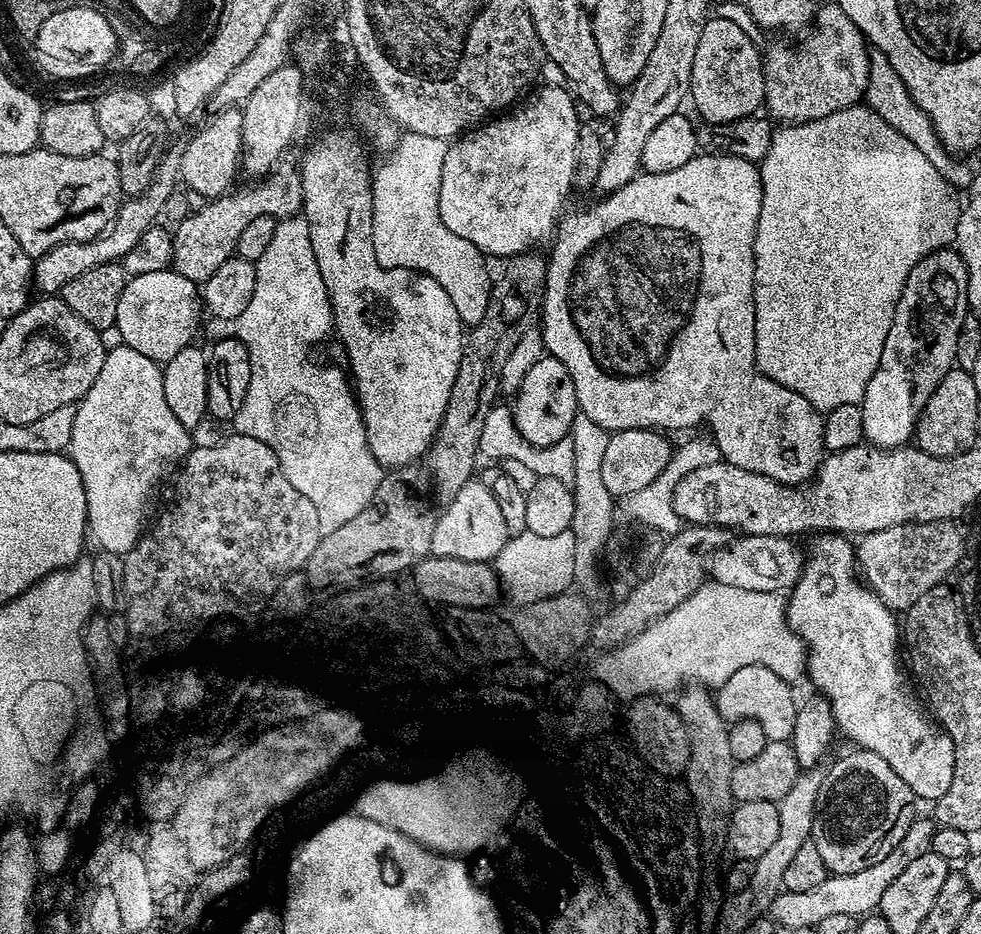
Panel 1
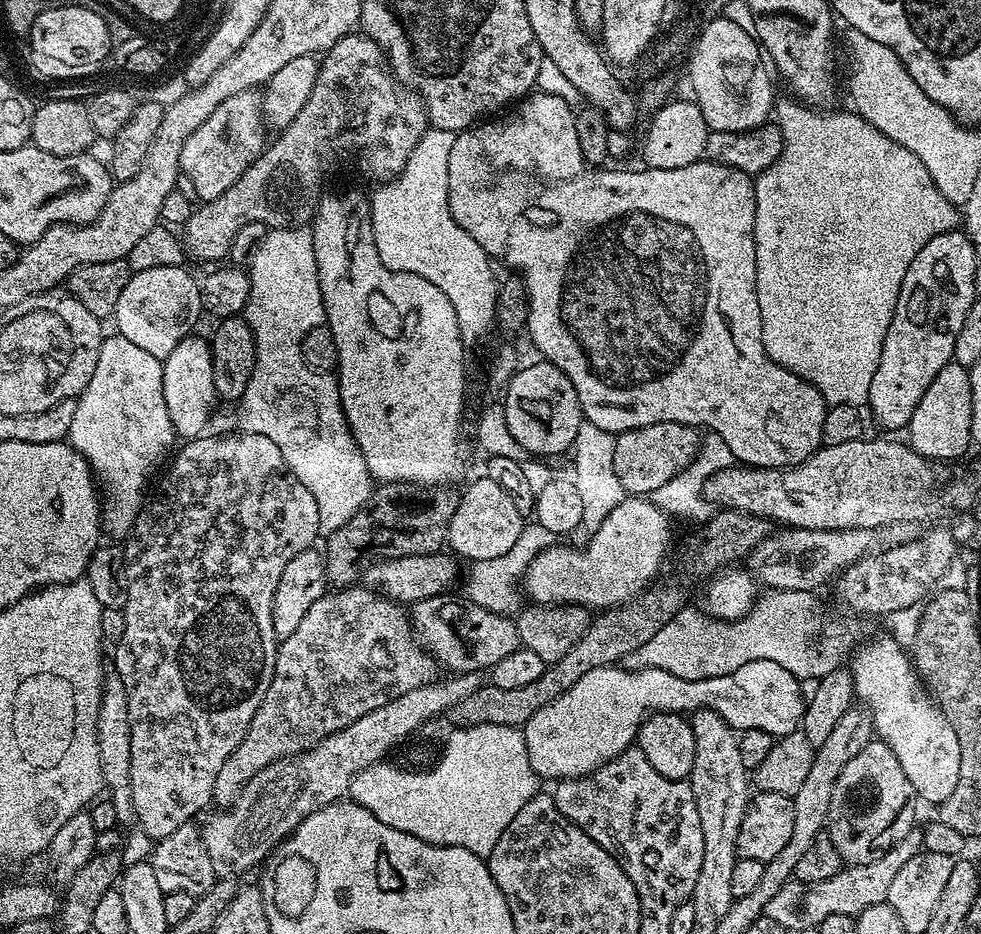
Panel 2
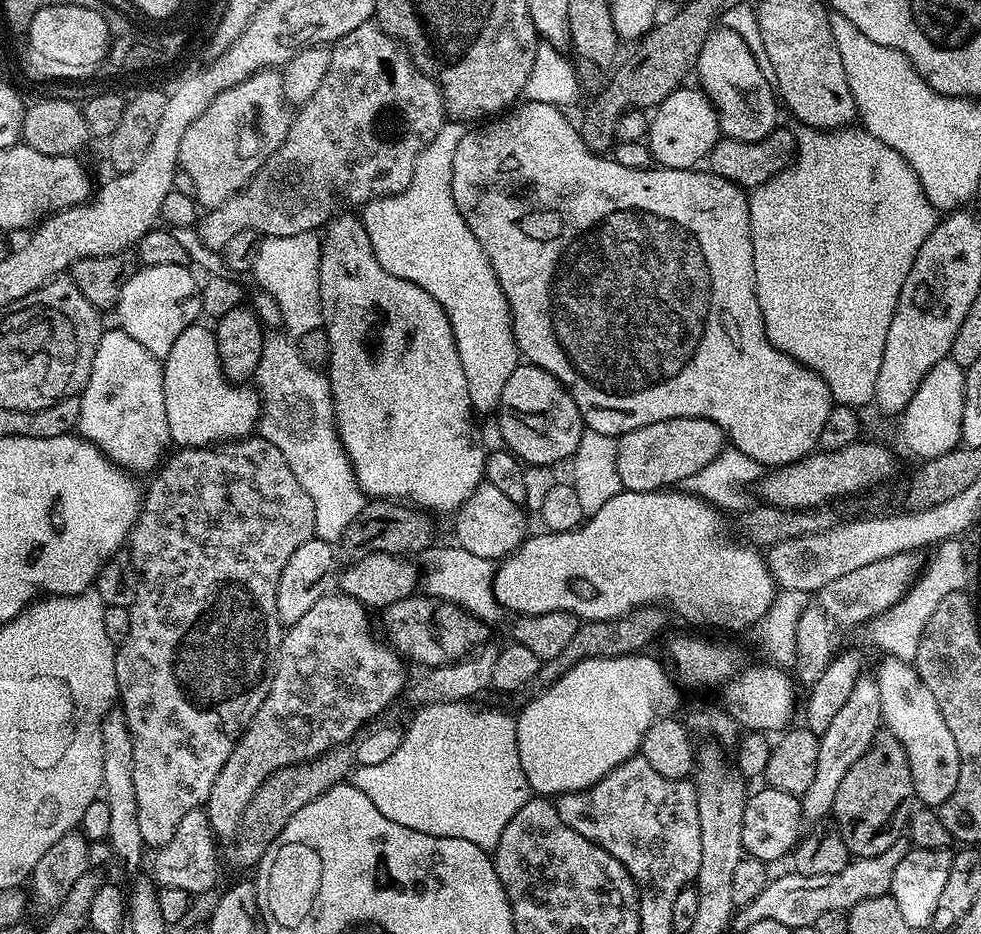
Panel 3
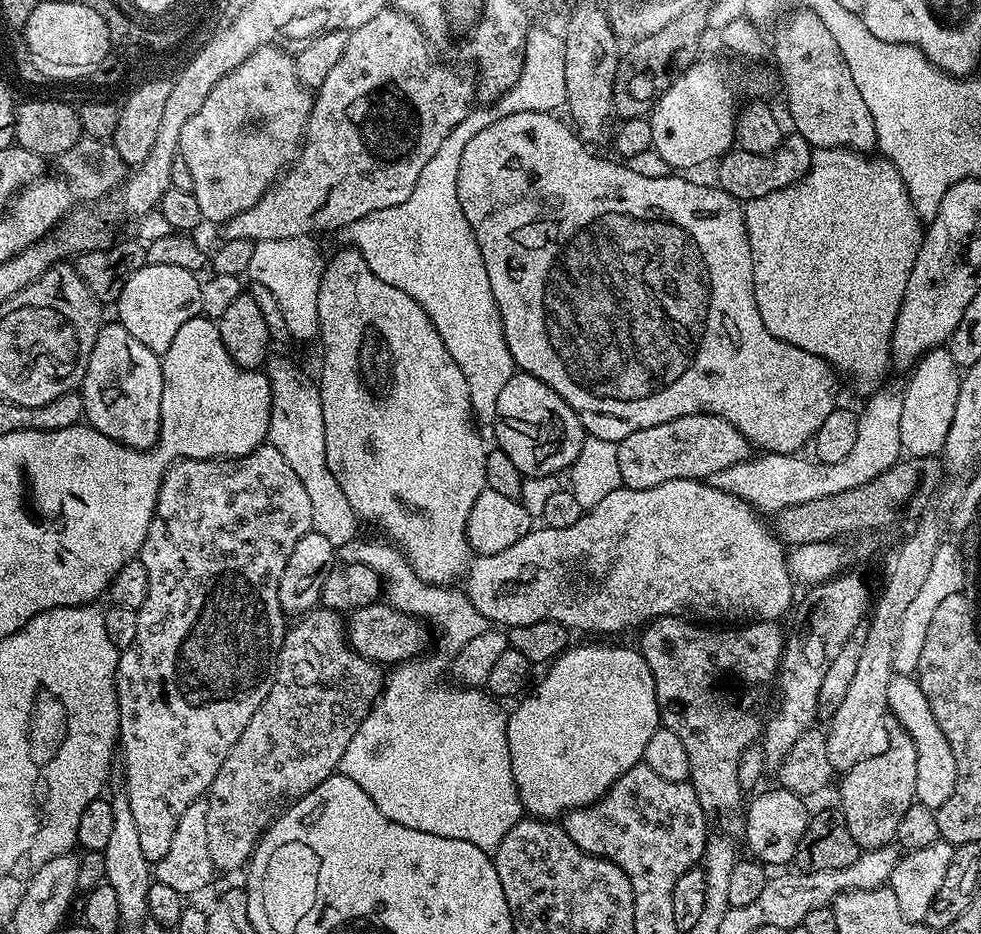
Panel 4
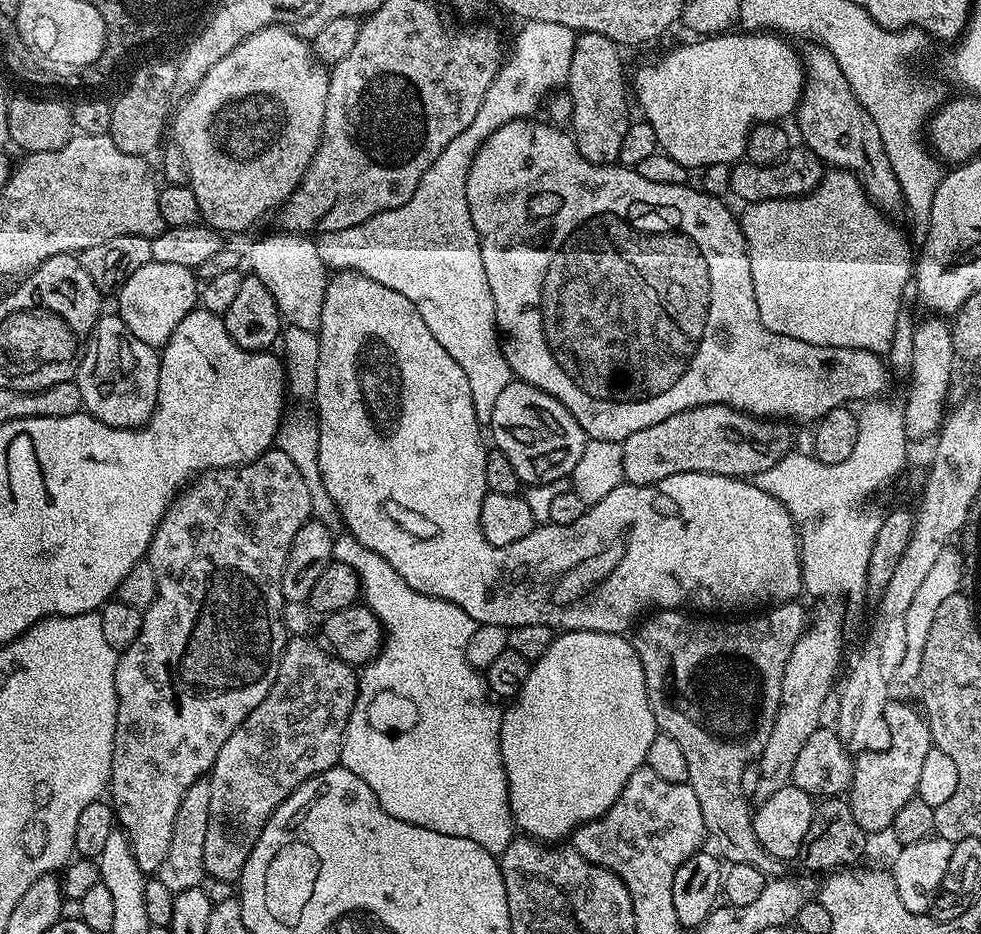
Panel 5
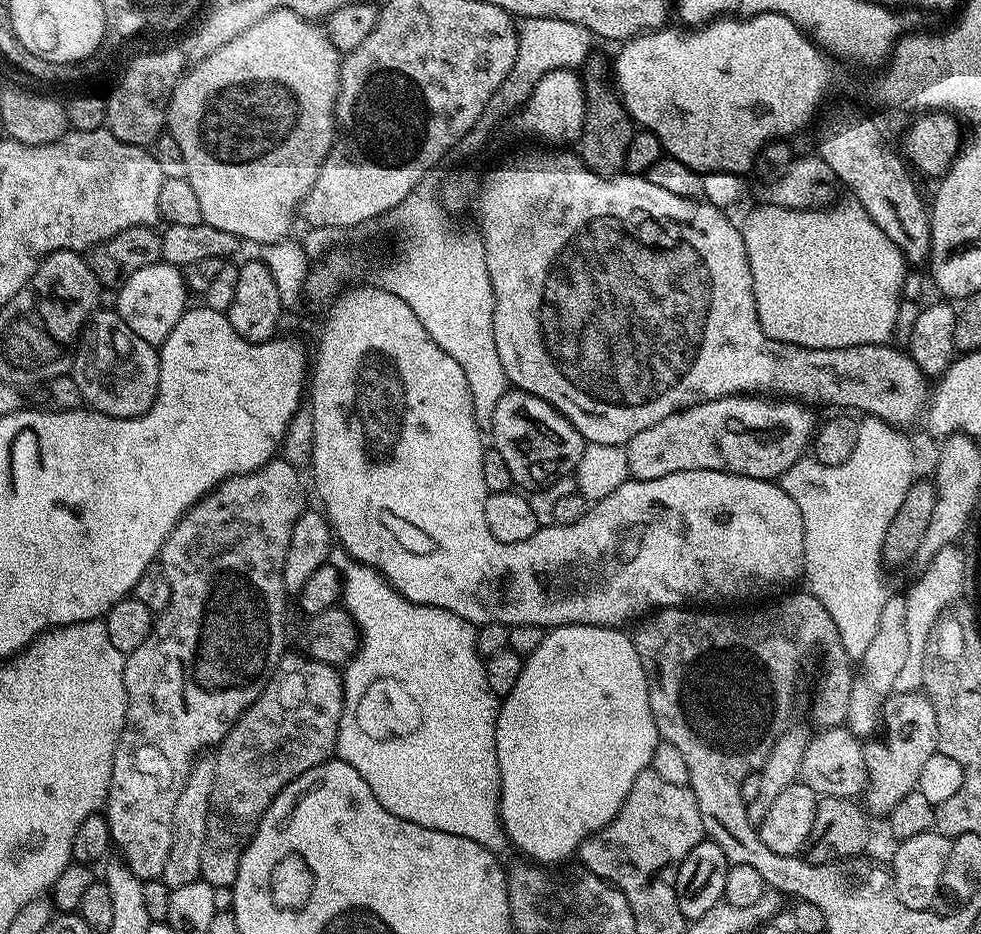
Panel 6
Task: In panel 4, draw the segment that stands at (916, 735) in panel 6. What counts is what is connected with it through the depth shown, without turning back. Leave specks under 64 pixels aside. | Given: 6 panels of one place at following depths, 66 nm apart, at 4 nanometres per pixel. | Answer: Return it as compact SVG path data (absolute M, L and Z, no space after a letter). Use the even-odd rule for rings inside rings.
M893 723L888 728L888 745L882 754L874 754L874 758L866 758L866 762L858 762L851 770L843 773L840 780L840 804L838 811L846 818L846 827L854 842L858 842L861 850L881 848L884 844L896 840L898 824L902 821L902 814L910 810L912 804L917 803L916 779L918 778L918 750L910 738L910 734L901 724Z

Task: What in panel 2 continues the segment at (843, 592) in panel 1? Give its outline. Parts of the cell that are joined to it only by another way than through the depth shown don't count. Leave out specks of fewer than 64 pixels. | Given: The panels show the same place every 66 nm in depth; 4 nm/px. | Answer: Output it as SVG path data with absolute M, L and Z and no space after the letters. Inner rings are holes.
M893 635L876 636L851 653L850 671L856 687L855 699L872 713L875 735L894 750L894 758L898 758L906 778L910 778L917 797L929 800L932 806L946 802L954 794L954 786L958 786L958 766L962 766L958 734L954 734L954 726L946 722L924 687L909 653Z

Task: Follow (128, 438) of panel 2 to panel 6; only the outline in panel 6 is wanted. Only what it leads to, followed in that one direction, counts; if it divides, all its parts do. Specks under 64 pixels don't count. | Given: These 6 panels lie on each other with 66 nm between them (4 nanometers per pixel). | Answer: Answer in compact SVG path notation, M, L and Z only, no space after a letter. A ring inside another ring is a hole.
M97 310L92 313L74 352L70 375L82 390L84 404L93 412L129 420L140 416L150 406L158 390L160 357L157 349L148 344L115 310Z

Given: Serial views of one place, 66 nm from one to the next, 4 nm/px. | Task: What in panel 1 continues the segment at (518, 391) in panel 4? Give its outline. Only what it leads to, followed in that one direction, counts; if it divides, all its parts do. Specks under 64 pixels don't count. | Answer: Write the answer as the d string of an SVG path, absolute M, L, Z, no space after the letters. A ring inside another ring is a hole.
M547 354L530 366L530 374L522 380L519 392L515 393L514 411L518 430L537 447L555 444L567 437L578 415L576 403L576 379L571 370L558 357Z

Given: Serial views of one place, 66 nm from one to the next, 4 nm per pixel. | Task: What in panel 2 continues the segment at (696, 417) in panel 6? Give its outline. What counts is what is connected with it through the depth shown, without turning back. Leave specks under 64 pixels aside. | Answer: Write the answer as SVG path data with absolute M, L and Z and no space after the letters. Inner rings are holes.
M654 422L650 426L621 432L616 436L614 442L614 474L618 474L618 482L622 482L625 493L648 498L652 491L665 485L675 475L686 471L694 462L695 456L698 454L701 437L701 433L697 429L678 422Z

